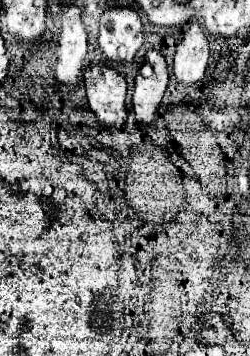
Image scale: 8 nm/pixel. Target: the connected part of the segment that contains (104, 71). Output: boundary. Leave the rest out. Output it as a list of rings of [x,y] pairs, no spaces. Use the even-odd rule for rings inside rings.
[[[93,65],[85,71],[87,101],[103,129],[121,129],[127,121],[127,83],[125,79],[107,65]]]

